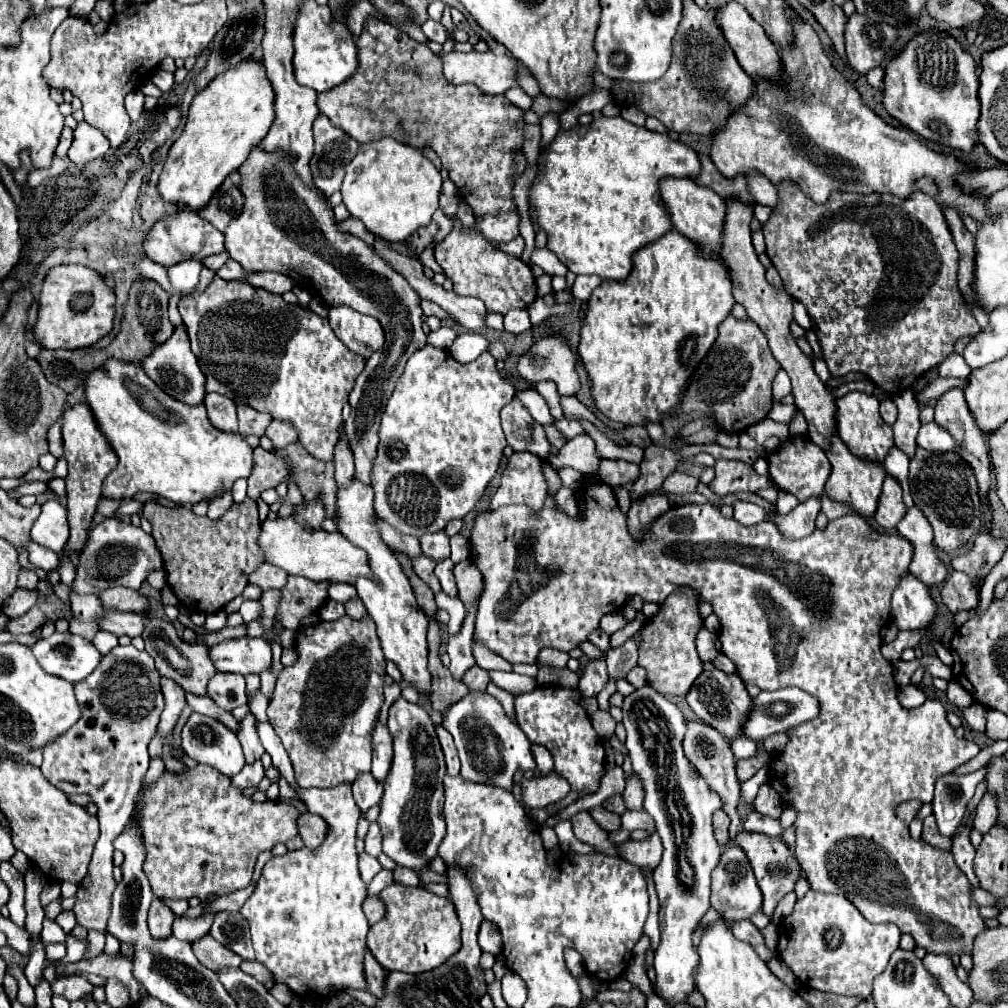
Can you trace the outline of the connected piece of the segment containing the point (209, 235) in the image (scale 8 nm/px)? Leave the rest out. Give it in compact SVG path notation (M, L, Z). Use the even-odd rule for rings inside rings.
M183 209L177 211L175 215L165 215L159 223L151 225L151 231L143 239L143 251L153 263L161 267L171 267L185 259L203 261L209 255L225 251L225 247L223 247L223 233L219 233L211 223L203 221L195 211Z

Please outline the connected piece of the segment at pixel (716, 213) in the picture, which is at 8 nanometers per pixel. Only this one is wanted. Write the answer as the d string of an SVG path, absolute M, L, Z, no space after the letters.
M663 177L659 181L659 193L665 203L665 209L671 217L673 227L685 237L693 239L703 247L703 253L719 253L721 251L721 231L725 219L725 201L715 195L713 189L695 183L693 179L679 177Z

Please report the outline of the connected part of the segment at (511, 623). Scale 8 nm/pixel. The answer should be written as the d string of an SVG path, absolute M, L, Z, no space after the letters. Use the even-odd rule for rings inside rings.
M589 481L581 485L581 501L583 501L583 513L579 517L569 517L561 507L543 507L541 511L531 511L527 505L511 505L511 507L499 507L495 511L481 511L477 513L471 529L471 561L477 565L485 579L485 589L479 599L477 607L477 621L475 621L475 639L481 641L485 647L491 651L499 653L505 657L509 663L535 663L537 653L543 647L551 647L557 651L571 651L579 647L583 641L589 641L589 635L599 629L599 621L603 615L619 611L627 603L629 597L641 595L643 601L647 603L657 603L661 605L667 595L675 589L675 585L691 585L699 589L701 599L709 601L713 605L713 611L721 619L721 629L719 629L719 641L721 641L721 651L737 665L737 675L751 685L757 685L763 691L777 691L783 687L799 687L801 691L813 695L819 701L819 715L813 721L807 721L803 725L797 725L795 729L787 731L789 741L785 749L777 755L771 757L769 763L769 783L771 787L779 793L781 801L797 811L797 819L793 823L795 827L795 859L805 871L805 877L811 885L813 891L821 893L843 893L847 899L853 901L853 905L863 913L863 917L871 923L895 923L901 933L909 933L915 943L927 953L945 953L945 955L961 955L963 951L971 953L973 949L973 939L977 933L985 929L983 919L977 913L977 905L971 899L971 883L969 879L961 873L961 869L955 865L953 855L947 851L933 849L925 841L915 841L909 835L909 827L897 817L895 809L909 801L909 799L933 799L933 785L939 777L945 773L951 773L955 767L961 763L967 763L979 753L979 745L973 741L967 741L965 737L959 739L953 731L953 727L947 723L945 717L945 707L939 701L931 701L931 705L919 705L913 709L901 707L897 701L897 683L893 679L893 667L887 659L883 659L879 647L881 647L881 637L879 631L889 623L889 613L891 613L891 593L899 581L899 577L909 569L911 557L913 557L913 545L901 537L895 531L875 531L863 517L859 515L845 515L835 521L829 521L825 529L815 529L811 535L803 539L789 539L781 535L779 527L773 523L759 523L745 527L735 519L725 519L719 513L719 507L713 503L705 505L671 505L669 511L659 515L641 535L641 539L635 539L629 531L627 525L627 515L621 511L617 497L613 493L613 487L603 483L603 481Z

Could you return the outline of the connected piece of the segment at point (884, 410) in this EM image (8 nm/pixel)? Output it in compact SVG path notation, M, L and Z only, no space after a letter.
M891 399L881 401L881 417L887 425L893 425L897 421L897 409L895 409L895 403Z

